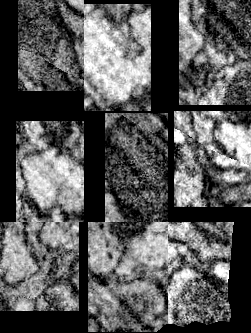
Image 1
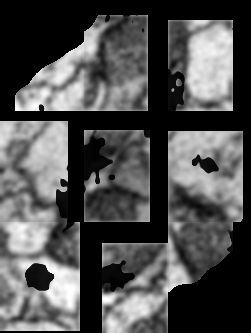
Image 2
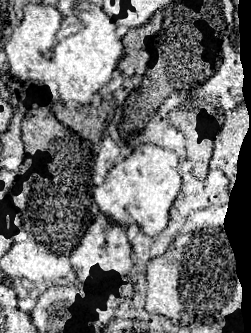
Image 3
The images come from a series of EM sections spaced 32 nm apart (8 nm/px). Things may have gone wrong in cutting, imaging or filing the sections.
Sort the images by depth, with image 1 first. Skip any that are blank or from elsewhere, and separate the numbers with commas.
1, 2, 3

